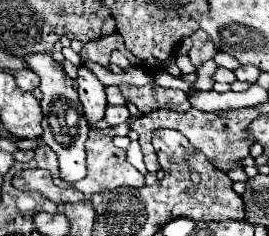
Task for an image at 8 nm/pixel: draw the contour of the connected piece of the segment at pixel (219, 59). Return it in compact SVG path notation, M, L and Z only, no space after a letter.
M216 53L214 55L214 63L218 67L226 67L226 69L232 69L232 71L240 67L240 63L236 59L232 59L232 55L228 55L228 53Z

